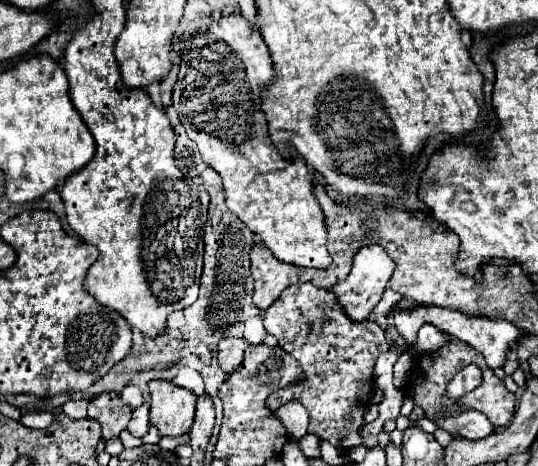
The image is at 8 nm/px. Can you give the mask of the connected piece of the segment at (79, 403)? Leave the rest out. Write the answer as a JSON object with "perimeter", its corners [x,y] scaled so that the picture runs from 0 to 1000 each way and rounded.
{"perimeter":[[[125,858],[113,880],[128,893],[128,897],[158,897],[162,893],[162,867],[165,858]]]}

